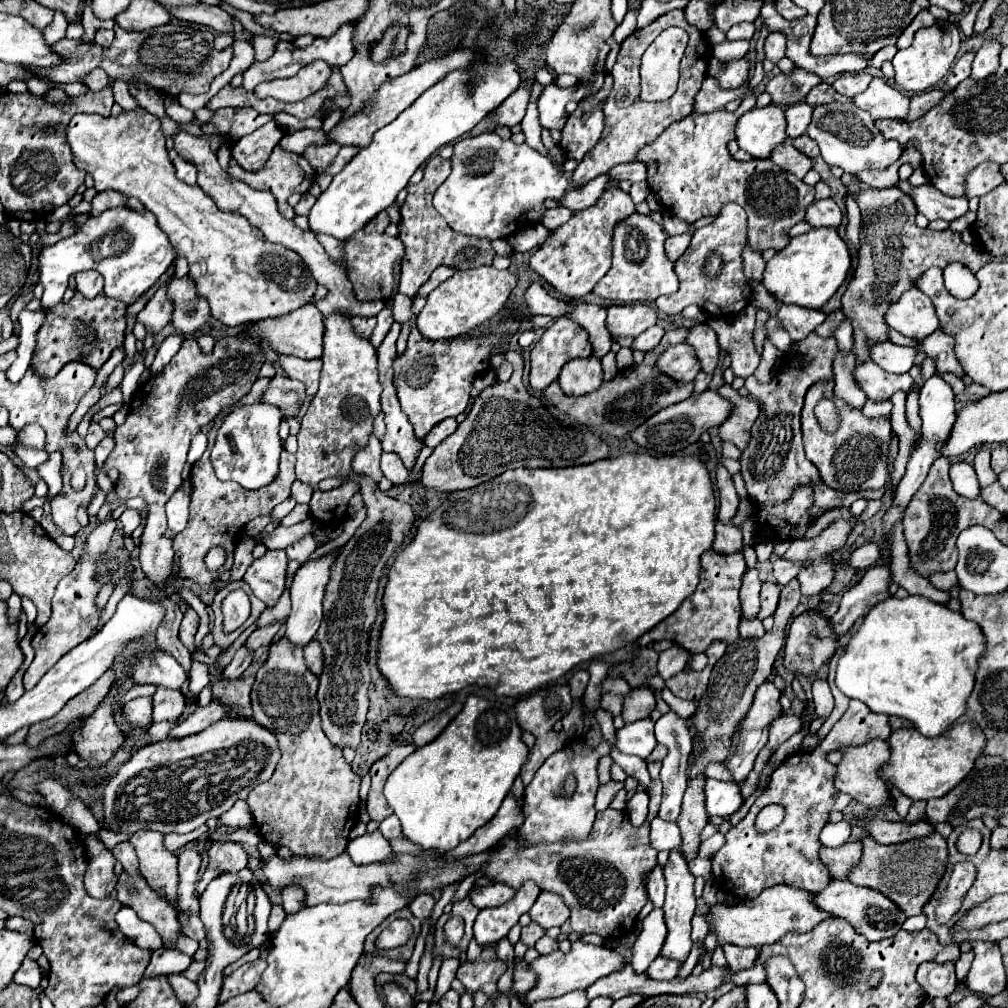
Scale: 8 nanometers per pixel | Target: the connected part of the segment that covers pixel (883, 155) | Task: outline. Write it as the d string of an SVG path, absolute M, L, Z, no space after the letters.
M832 102L832 104L814 106L812 122L806 128L806 134L818 144L826 164L840 166L848 174L856 174L866 168L884 170L902 156L900 144L892 140L884 140L884 136L876 130L874 120L868 116L868 112L860 110L852 102L846 102L846 104Z

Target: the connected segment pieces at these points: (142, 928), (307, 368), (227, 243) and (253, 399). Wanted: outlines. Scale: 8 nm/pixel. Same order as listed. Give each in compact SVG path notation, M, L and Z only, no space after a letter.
M126 906L118 910L116 914L116 922L118 928L140 948L148 948L148 950L158 950L162 948L162 938L160 934L154 930L154 926L148 926L146 922L140 922L140 918L136 918L134 910L128 910Z
M278 356L278 362L284 368L286 376L290 376L294 380L302 380L306 384L308 396L316 396L318 382L320 382L320 370L322 370L320 360L302 360L302 358L292 358L292 356Z
M142 108L108 118L76 114L66 134L74 164L92 174L98 192L112 188L134 196L156 216L176 254L188 260L188 278L194 282L196 294L208 300L216 320L226 326L260 322L290 314L312 300L318 284L296 252L266 240L242 214L220 210L200 186L188 186L176 178L160 120L154 114Z
M258 378L254 384L252 384L252 388L250 388L250 392L242 398L238 402L239 405L252 405L254 403L260 403L262 398L262 394L264 390L266 390L268 384L270 382L270 378Z

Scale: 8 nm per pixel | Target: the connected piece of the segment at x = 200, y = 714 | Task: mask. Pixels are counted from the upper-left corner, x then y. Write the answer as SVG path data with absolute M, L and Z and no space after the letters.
M210 702L208 706L198 706L184 722L180 722L178 726L174 726L168 734L168 738L184 738L184 736L192 736L202 732L204 728L208 728L210 724L218 722L224 718L224 706L216 706L216 702Z

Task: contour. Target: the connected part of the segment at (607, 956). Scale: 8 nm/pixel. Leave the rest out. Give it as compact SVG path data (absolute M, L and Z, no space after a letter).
M576 940L576 942L572 942L570 952L556 950L552 954L540 956L540 958L536 958L532 962L532 970L536 970L536 974L538 974L538 984L536 984L536 988L532 988L532 994L528 994L528 998L524 998L524 1004L536 1002L536 1000L544 1000L544 998L562 996L562 994L574 992L574 990L586 990L596 980L622 970L624 964L628 964L628 960L620 952L604 948L604 946L594 946L594 944L586 944L582 940Z

